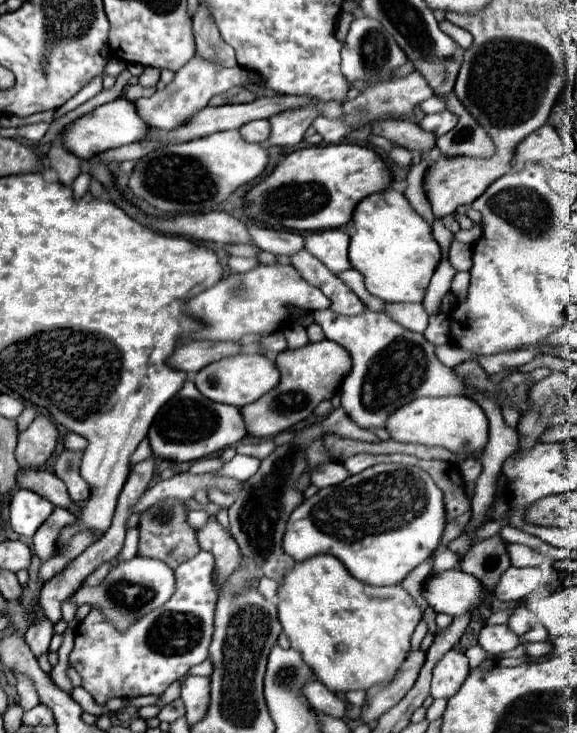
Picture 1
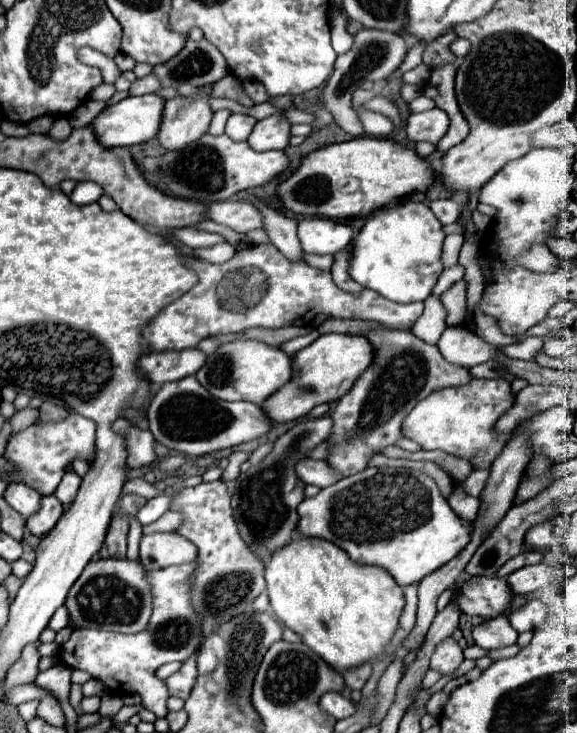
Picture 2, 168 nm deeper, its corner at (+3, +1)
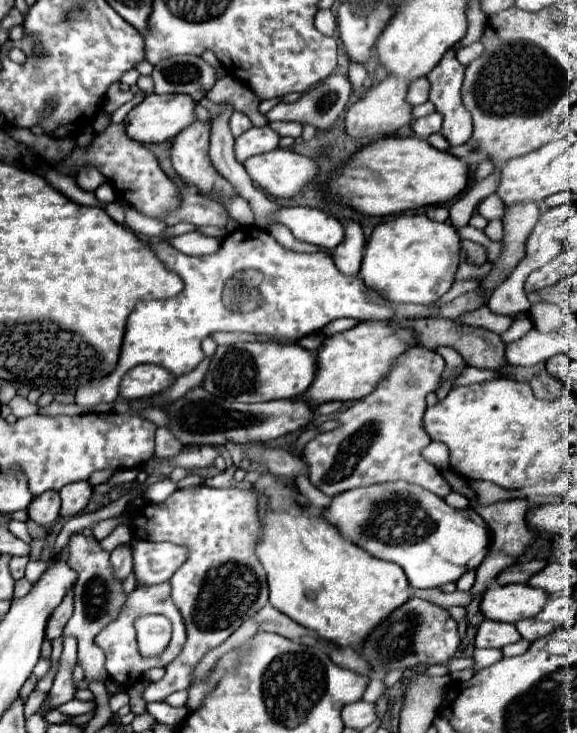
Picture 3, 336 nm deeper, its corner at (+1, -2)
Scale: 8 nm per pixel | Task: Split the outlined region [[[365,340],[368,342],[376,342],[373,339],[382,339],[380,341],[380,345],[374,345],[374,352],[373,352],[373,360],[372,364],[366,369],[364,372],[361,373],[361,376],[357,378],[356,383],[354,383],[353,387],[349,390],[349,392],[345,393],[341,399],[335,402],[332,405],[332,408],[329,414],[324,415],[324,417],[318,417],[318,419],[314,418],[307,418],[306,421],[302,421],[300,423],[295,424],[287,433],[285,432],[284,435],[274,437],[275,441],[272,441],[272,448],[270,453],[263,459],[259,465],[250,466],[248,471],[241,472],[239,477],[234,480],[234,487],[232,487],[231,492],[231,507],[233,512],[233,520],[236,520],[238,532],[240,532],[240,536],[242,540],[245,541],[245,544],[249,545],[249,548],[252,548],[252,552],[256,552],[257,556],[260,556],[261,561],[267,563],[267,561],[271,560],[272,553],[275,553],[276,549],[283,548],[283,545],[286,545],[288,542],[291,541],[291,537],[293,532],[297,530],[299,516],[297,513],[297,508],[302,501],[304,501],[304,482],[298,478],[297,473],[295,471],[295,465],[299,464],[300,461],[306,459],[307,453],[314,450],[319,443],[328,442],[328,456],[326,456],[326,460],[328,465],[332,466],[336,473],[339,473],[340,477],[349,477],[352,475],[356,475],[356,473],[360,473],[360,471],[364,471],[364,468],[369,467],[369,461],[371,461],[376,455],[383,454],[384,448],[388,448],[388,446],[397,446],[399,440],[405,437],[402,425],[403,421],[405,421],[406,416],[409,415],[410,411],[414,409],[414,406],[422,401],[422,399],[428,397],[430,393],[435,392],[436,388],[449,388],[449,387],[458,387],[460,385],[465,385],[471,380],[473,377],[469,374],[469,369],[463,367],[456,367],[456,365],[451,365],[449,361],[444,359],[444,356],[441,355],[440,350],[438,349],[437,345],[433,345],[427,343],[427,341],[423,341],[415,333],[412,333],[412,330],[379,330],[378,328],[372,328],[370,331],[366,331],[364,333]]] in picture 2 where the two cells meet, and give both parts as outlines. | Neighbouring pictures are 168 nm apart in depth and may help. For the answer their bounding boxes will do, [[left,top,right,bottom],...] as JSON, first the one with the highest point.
[[325,328,473,478],[231,414,333,561]]

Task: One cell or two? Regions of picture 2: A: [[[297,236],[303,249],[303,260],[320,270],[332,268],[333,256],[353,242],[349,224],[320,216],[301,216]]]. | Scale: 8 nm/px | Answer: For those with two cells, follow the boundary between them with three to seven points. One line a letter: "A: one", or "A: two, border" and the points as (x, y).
A: two, border (303, 252), (328, 253), (332, 256)

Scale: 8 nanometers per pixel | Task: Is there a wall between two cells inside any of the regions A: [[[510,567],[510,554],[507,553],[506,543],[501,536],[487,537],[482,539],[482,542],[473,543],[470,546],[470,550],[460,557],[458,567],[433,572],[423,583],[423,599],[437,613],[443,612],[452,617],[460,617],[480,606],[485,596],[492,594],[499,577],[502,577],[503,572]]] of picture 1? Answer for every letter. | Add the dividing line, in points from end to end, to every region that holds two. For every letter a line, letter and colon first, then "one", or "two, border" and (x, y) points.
A: two, border (457, 568), (477, 578), (481, 582), (485, 595)

